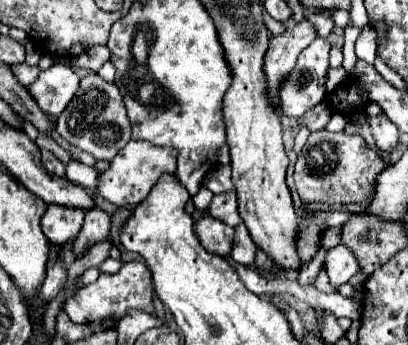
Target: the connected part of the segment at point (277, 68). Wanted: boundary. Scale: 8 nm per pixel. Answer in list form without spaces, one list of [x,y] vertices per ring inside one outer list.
[[[303,20],[287,28],[285,34],[271,38],[271,46],[265,54],[265,74],[267,74],[267,84],[269,84],[269,98],[275,108],[279,104],[279,96],[277,96],[279,82],[283,82],[287,72],[295,68],[299,52],[307,48],[309,42],[315,40],[315,36],[317,32],[313,24],[309,20]]]

